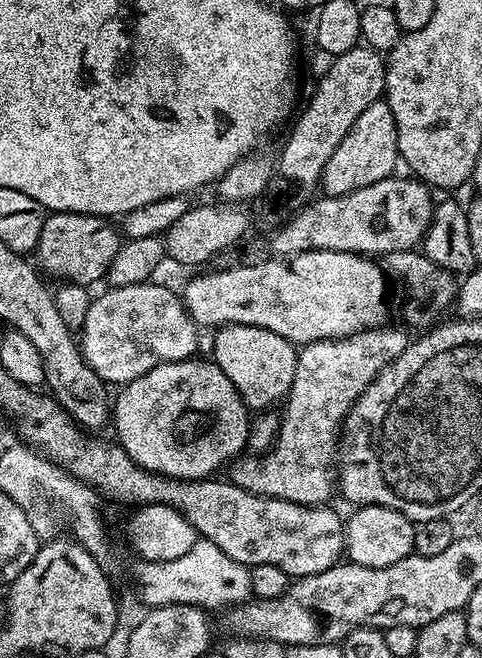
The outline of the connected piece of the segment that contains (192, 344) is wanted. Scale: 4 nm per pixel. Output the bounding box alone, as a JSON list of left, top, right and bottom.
[78,284,201,386]

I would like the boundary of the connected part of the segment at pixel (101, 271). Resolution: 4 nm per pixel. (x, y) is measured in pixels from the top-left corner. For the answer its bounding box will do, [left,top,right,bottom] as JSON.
[34,212,121,286]

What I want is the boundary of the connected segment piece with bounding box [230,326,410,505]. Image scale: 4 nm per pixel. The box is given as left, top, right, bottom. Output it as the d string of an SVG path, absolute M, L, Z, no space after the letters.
M388 327L303 345L296 353L296 373L282 408L278 438L268 452L244 454L231 461L232 483L258 496L327 505L332 492L334 496L338 445L348 413L356 405L357 398L376 380L376 375L409 346L410 336L400 328Z

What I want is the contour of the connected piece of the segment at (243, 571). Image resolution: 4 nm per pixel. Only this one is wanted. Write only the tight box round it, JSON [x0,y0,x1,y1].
[136,538,251,610]

